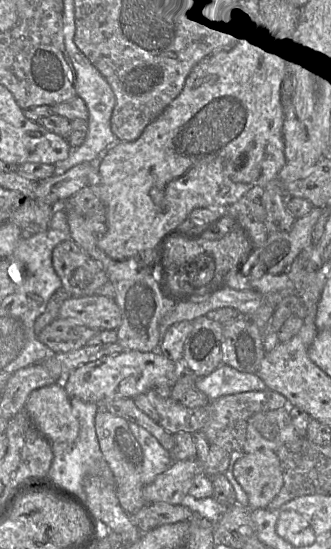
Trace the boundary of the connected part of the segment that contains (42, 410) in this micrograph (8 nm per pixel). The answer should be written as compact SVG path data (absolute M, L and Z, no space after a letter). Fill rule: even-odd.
M62 382L32 391L24 410L51 443L72 444L77 439L80 425Z

